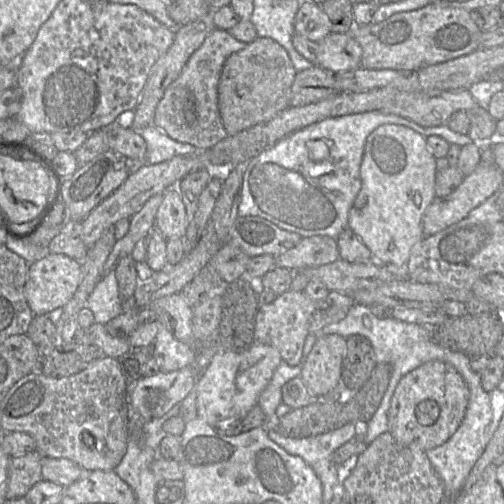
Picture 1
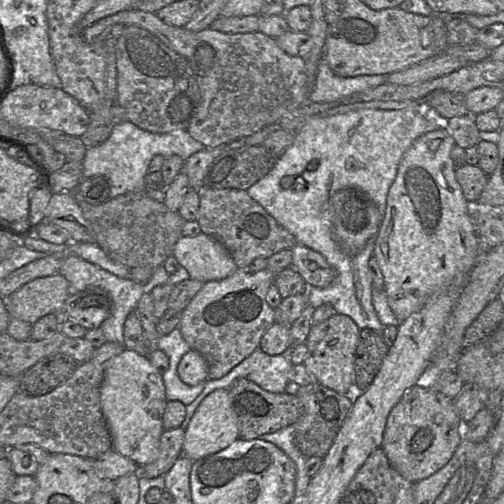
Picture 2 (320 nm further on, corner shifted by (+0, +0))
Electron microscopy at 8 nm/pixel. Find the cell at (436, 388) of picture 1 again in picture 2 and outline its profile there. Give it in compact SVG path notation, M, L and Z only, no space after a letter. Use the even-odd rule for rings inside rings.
M416 384L404 393L389 413L381 449L404 479L416 483L430 477L449 462L463 439L463 427L453 399L434 386Z

